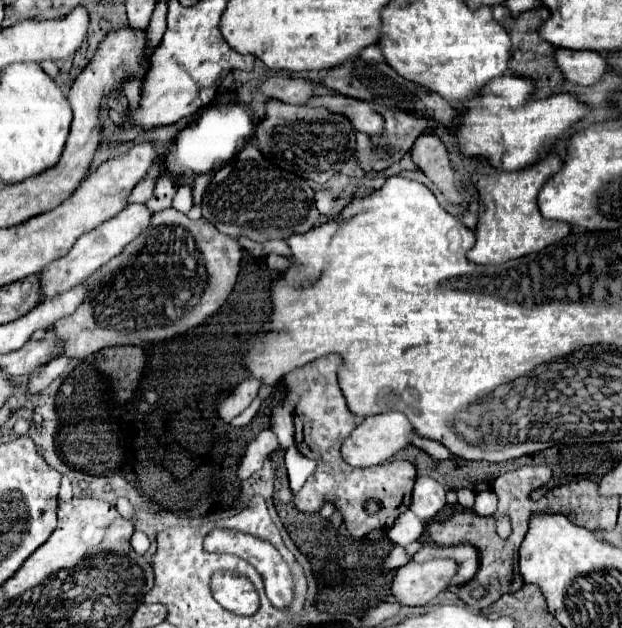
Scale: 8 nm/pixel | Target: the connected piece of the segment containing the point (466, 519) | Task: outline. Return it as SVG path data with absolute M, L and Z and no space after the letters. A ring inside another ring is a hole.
M517 502L517 506L511 506L511 504L503 504L497 508L497 514L503 514L511 520L511 536L509 538L501 538L495 530L497 530L497 518L495 516L477 516L475 512L457 512L455 516L451 516L449 520L441 522L441 538L431 538L435 544L439 546L457 546L457 544L471 544L479 550L479 560L481 560L481 566L475 574L475 578L471 582L467 582L457 594L459 598L475 608L475 610L483 610L487 604L499 600L505 592L515 592L523 586L523 580L521 580L521 574L519 574L519 546L515 546L515 530L527 530L525 526L519 528L519 524L523 522L525 524L525 508L529 508L531 502ZM475 588L483 588L483 590L495 590L487 600L485 596L483 598L473 598L471 592Z

